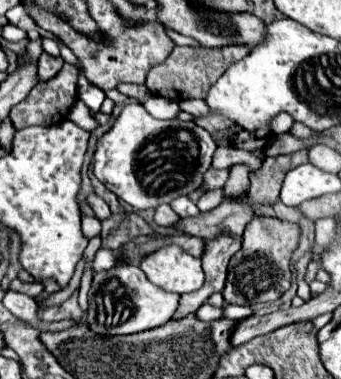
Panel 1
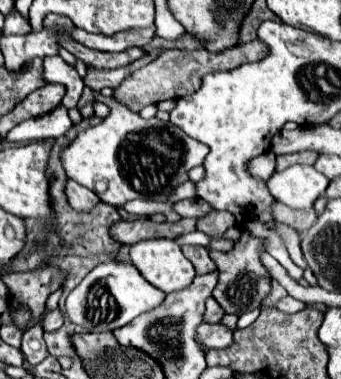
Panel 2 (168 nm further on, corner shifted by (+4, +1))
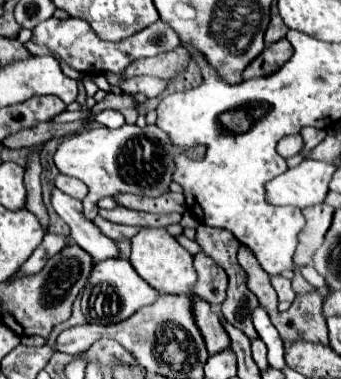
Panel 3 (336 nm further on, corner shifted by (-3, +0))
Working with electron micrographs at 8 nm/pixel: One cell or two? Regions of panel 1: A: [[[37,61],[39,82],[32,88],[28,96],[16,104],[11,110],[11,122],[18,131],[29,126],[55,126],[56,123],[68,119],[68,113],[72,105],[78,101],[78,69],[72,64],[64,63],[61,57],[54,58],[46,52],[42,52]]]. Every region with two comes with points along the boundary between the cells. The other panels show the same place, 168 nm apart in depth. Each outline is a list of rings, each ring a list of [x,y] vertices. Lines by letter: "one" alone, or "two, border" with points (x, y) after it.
A: two, border (64, 63), (55, 75), (45, 81), (39, 81)

